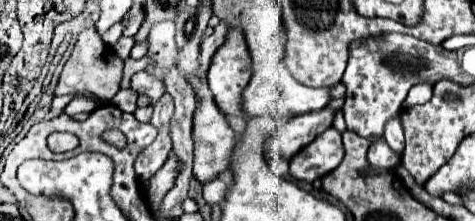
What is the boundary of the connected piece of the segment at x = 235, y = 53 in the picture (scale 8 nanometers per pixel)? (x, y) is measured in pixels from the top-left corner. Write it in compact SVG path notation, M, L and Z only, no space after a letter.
M232 26L228 30L228 36L224 40L224 44L214 52L212 62L207 73L207 82L212 90L212 96L218 104L218 108L228 114L228 116L244 116L242 114L242 90L246 88L246 84L252 78L252 68L250 68L250 52L248 52L248 44L244 38L242 28Z

